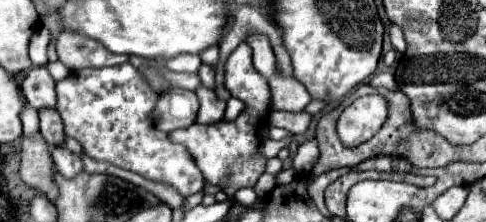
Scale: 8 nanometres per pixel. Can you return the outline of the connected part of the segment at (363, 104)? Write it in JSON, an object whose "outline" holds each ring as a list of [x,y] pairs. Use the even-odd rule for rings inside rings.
{"outline":[[[367,95],[355,99],[339,117],[337,133],[341,143],[355,147],[375,131],[379,131],[388,116],[387,101],[380,95]]]}

